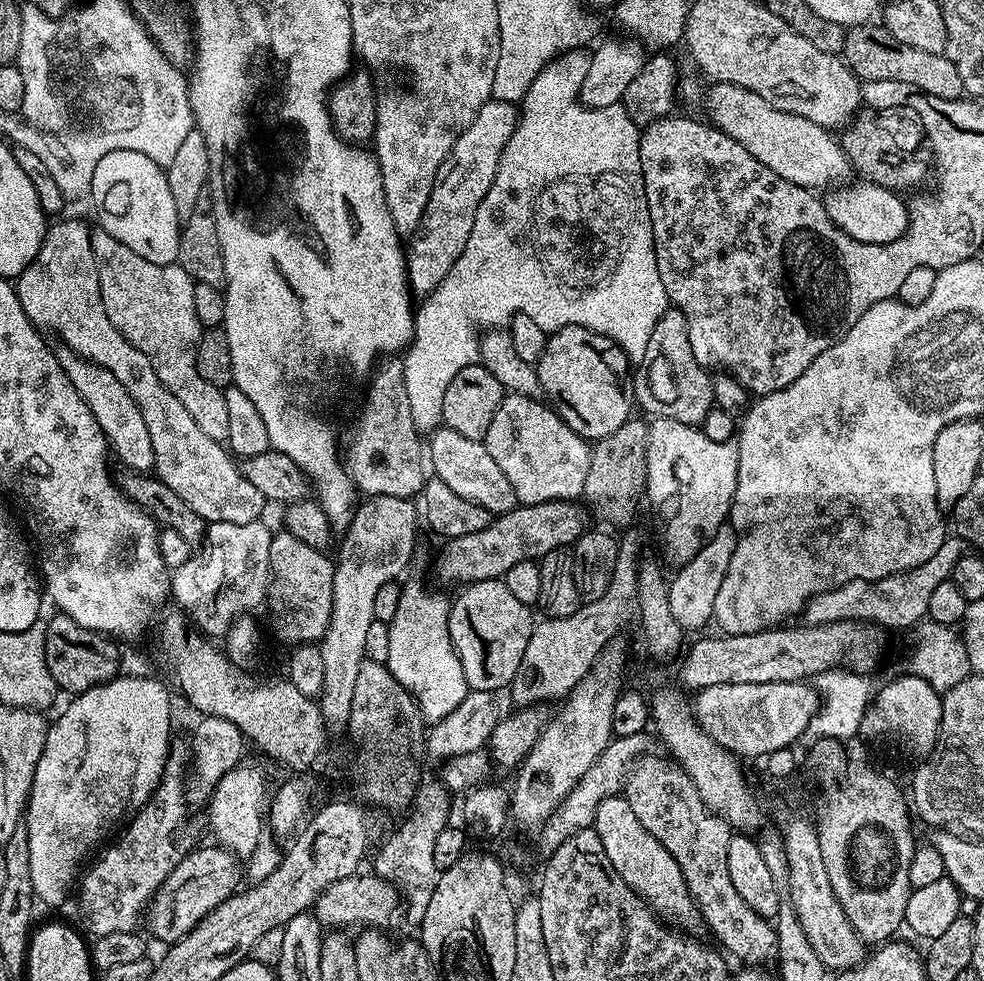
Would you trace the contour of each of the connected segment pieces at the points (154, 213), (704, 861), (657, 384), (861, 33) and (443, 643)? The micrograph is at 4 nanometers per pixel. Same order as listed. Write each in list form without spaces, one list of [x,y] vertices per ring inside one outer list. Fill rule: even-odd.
[[[118,150],[110,164],[116,167],[116,184],[104,184],[103,175],[92,179],[90,201],[96,207],[99,231],[118,238],[122,246],[134,250],[146,262],[175,264],[178,261],[180,225],[178,206],[174,206],[174,194],[170,194],[170,182],[165,169],[159,168],[146,154],[130,150]]]
[[[652,754],[641,755],[624,777],[622,794],[626,802],[630,802],[638,822],[642,822],[642,826],[670,850],[674,862],[678,862],[678,870],[682,870],[699,919],[708,923],[709,930],[716,935],[715,943],[729,957],[744,960],[740,962],[745,965],[767,965],[767,960],[771,961],[776,954],[776,929],[738,898],[738,890],[734,890],[734,882],[730,882],[726,854],[734,834],[733,827],[723,817],[709,812],[691,778],[678,763],[668,758],[655,760]]]
[[[668,307],[662,318],[658,318],[654,330],[650,330],[646,354],[642,354],[635,365],[630,380],[630,392],[635,403],[637,400],[646,411],[653,412],[653,417],[674,418],[674,422],[698,426],[714,406],[712,381],[704,365],[694,358],[694,350],[690,350],[684,315],[678,309]]]
[[[872,22],[853,24],[844,34],[842,59],[848,65],[848,69],[855,74],[858,81],[906,82],[906,86],[914,86],[917,92],[925,92],[928,96],[946,98],[947,100],[958,100],[965,95],[962,78],[958,78],[955,62],[940,52],[927,52],[926,50],[918,50],[905,44],[899,44],[884,27],[876,25],[875,28],[874,25],[875,23]]]
[[[404,584],[398,598],[398,610],[387,624],[390,630],[390,674],[416,700],[425,721],[435,722],[446,718],[462,698],[469,694],[466,674],[462,672],[460,655],[454,650],[454,642],[448,629],[449,597],[431,592],[420,584]]]

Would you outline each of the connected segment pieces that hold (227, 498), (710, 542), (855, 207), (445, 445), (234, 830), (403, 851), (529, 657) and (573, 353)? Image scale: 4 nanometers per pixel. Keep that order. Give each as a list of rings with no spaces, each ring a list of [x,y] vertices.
[[[57,219],[53,223],[57,224],[53,228],[51,225],[45,231],[38,254],[32,259],[30,266],[26,266],[26,270],[22,270],[19,276],[15,277],[16,297],[22,310],[32,319],[37,329],[49,328],[50,331],[57,332],[60,335],[59,343],[63,347],[83,356],[85,360],[91,360],[92,363],[110,370],[110,374],[114,374],[114,378],[118,378],[118,382],[122,382],[122,386],[130,390],[130,398],[134,398],[134,402],[138,402],[138,410],[142,410],[146,431],[150,434],[150,446],[154,446],[155,475],[163,484],[170,486],[170,490],[174,490],[174,494],[178,494],[178,498],[182,498],[182,502],[186,502],[186,506],[190,506],[194,514],[198,514],[208,524],[214,522],[241,524],[260,520],[266,507],[264,496],[258,494],[257,488],[251,482],[246,482],[231,451],[221,441],[202,434],[202,430],[194,423],[194,418],[190,418],[186,406],[182,406],[182,402],[178,402],[178,398],[174,398],[174,394],[170,394],[170,390],[162,386],[158,374],[154,374],[154,366],[150,366],[150,358],[146,358],[146,354],[142,354],[142,350],[132,345],[117,330],[114,322],[110,322],[106,306],[102,306],[98,270],[92,249],[92,232],[80,220],[64,219]]]
[[[725,522],[710,539],[704,541],[690,562],[675,569],[676,577],[672,576],[669,583],[670,609],[678,626],[684,630],[704,628],[710,624],[714,598],[718,598],[718,589],[722,587],[722,578],[726,578],[726,570],[730,570],[730,558],[734,558],[735,545],[736,531],[731,523]]]
[[[861,179],[860,184],[852,183],[845,183],[827,193],[829,196],[825,198],[824,205],[822,205],[825,217],[841,232],[845,232],[847,236],[858,242],[885,244],[901,235],[908,226],[910,215],[906,204],[900,201],[903,199],[889,188],[871,184],[866,179]]]
[[[443,426],[433,428],[426,440],[426,456],[435,479],[446,482],[458,498],[466,498],[466,502],[474,502],[474,506],[482,506],[482,510],[499,514],[517,507],[518,501],[514,494],[514,486],[510,486],[506,474],[498,467],[498,462],[490,458],[490,450],[479,440],[462,438],[456,430]]]
[[[241,762],[231,768],[216,784],[210,797],[209,824],[216,835],[215,843],[233,852],[237,858],[251,855],[266,832],[266,797],[270,788],[264,785],[264,772],[256,764]]]
[[[439,782],[421,783],[416,790],[416,798],[411,805],[412,817],[404,821],[388,838],[388,841],[377,847],[376,867],[374,872],[382,879],[391,880],[398,887],[403,903],[408,906],[408,916],[412,922],[419,922],[426,914],[426,906],[430,906],[430,894],[434,894],[434,886],[438,875],[434,864],[434,845],[438,834],[450,824],[448,815],[452,812],[452,800],[447,788]]]
[[[628,540],[619,545],[617,564],[609,589],[597,601],[581,603],[574,614],[566,618],[544,618],[533,627],[530,642],[526,642],[526,654],[518,666],[510,685],[513,705],[516,708],[544,706],[547,700],[563,701],[586,678],[586,674],[600,658],[600,653],[609,647],[619,628],[628,624],[637,611],[636,601],[636,544]]]
[[[573,324],[559,328],[549,335],[542,358],[534,367],[540,392],[548,395],[547,403],[583,440],[595,442],[606,438],[630,419],[630,396],[626,391],[630,361],[610,338]]]

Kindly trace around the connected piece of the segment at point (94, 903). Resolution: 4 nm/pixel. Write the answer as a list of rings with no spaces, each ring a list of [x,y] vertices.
[[[173,743],[168,750],[160,785],[152,797],[127,821],[124,837],[117,844],[109,843],[103,849],[104,856],[97,855],[96,865],[83,873],[78,884],[80,908],[84,911],[85,922],[92,927],[93,937],[114,934],[114,930],[134,932],[141,927],[146,905],[174,867],[172,835],[183,826],[190,807],[186,799],[186,773],[189,768],[189,745]]]

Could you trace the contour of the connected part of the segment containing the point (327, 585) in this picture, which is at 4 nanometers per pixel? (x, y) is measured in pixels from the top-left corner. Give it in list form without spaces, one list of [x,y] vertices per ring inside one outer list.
[[[283,530],[273,535],[266,609],[272,632],[282,643],[287,646],[310,644],[324,637],[330,622],[335,573],[335,563],[325,553],[314,550],[314,546],[306,546],[306,542]]]

